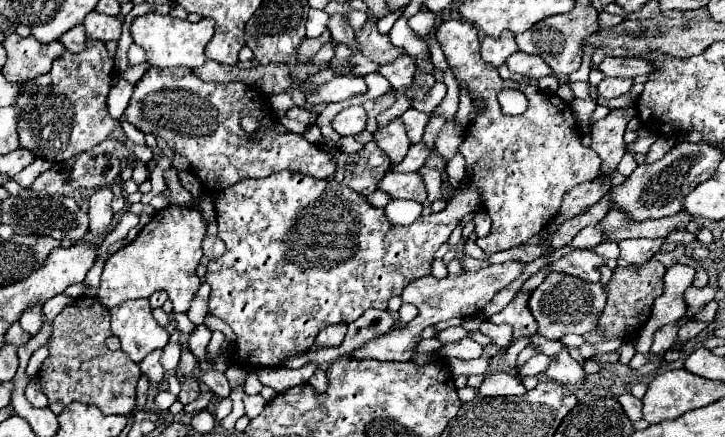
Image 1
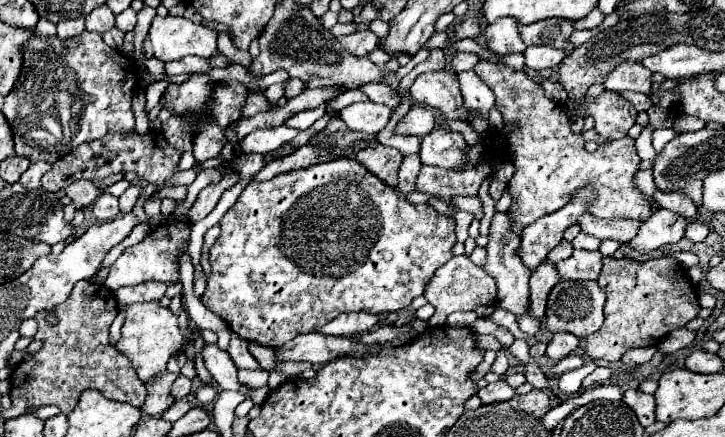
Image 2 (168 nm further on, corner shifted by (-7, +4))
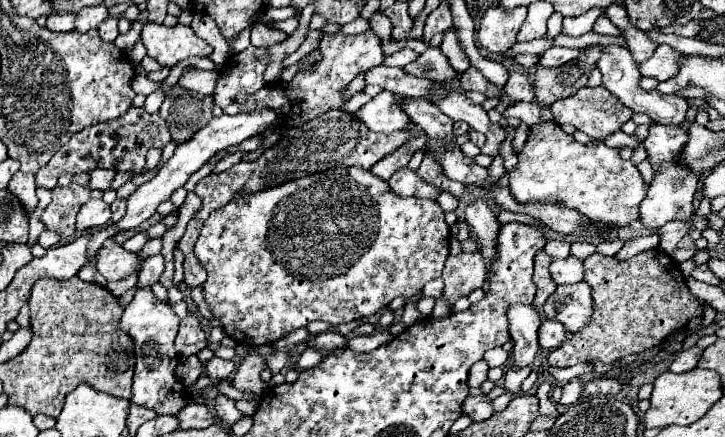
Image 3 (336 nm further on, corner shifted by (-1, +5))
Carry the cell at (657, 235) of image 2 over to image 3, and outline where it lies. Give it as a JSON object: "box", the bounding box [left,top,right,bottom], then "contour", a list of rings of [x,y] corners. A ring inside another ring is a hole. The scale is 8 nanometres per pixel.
{"box":[640,123,698,231],"contour":[[[654,123],[650,127],[650,133],[644,141],[644,147],[648,151],[648,161],[652,163],[652,167],[656,169],[654,181],[648,187],[648,195],[644,197],[642,205],[640,205],[640,221],[644,225],[644,229],[648,231],[656,231],[662,225],[666,225],[668,221],[690,221],[692,217],[692,199],[698,187],[698,175],[678,167],[674,163],[674,157],[680,153],[680,149],[684,147],[684,143],[688,141],[688,133],[680,127],[672,127],[672,125],[660,125]]]}

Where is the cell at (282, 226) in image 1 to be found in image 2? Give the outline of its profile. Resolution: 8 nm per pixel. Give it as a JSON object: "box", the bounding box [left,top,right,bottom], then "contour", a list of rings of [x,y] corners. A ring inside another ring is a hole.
{"box":[202,158,456,348],"contour":[[[338,158],[332,162],[322,162],[314,164],[308,168],[292,170],[286,174],[278,174],[268,182],[256,182],[252,180],[236,204],[222,216],[218,222],[220,226],[220,236],[210,248],[210,264],[212,264],[212,274],[208,278],[202,304],[218,314],[224,322],[228,322],[230,330],[240,334],[242,340],[256,342],[260,346],[276,348],[292,338],[296,338],[302,332],[310,332],[318,326],[324,326],[326,322],[334,320],[342,312],[370,312],[370,314],[390,314],[402,308],[408,308],[416,296],[424,294],[426,284],[434,276],[434,272],[452,258],[452,248],[456,244],[456,232],[454,232],[454,218],[450,216],[440,216],[432,206],[428,204],[410,204],[404,196],[400,196],[394,188],[386,186],[380,178],[370,174],[360,162],[352,158]]]}

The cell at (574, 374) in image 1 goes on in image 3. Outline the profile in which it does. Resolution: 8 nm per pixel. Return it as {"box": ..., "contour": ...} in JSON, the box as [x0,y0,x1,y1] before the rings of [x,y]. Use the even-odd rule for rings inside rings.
{"box":[538,321,566,349],"contour":[[[544,321],[538,329],[538,339],[542,349],[556,349],[566,341],[566,331],[558,321]]]}

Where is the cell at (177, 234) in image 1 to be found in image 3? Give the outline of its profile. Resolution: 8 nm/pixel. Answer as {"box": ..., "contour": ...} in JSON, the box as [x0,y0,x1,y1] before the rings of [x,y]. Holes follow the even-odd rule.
{"box":[98,239,146,281],"contour":[[[106,239],[100,253],[98,253],[98,271],[108,281],[120,281],[134,273],[142,271],[146,259],[142,259],[138,253],[126,251],[122,245],[116,245],[112,239]]]}

